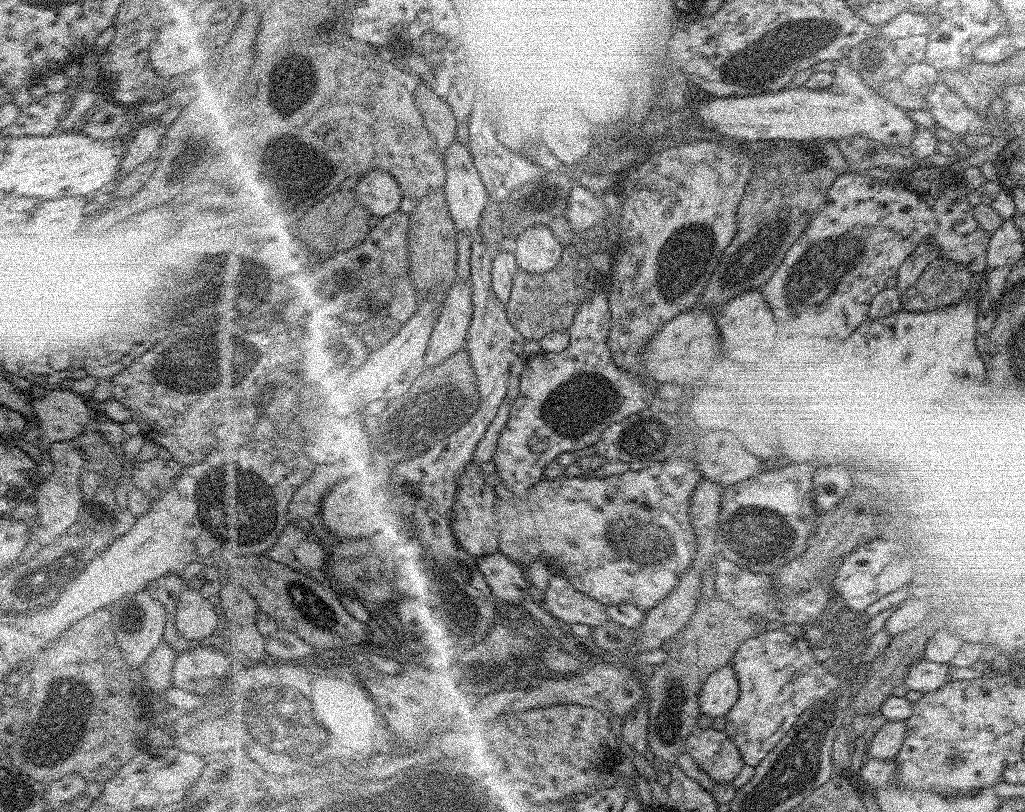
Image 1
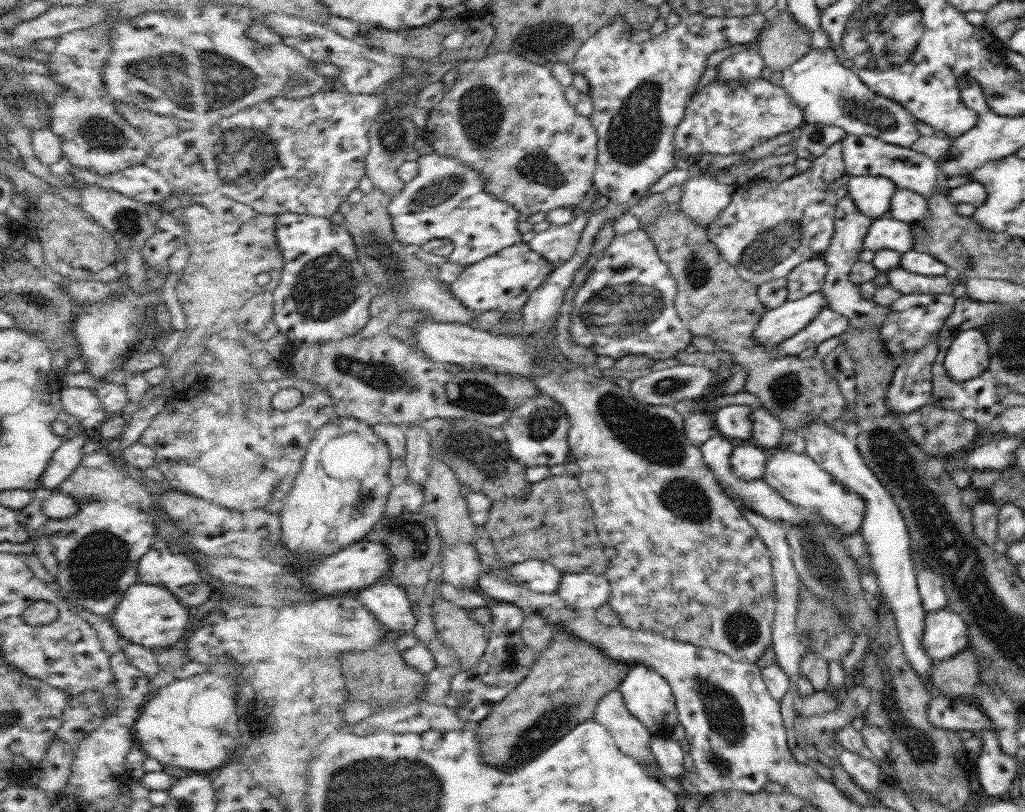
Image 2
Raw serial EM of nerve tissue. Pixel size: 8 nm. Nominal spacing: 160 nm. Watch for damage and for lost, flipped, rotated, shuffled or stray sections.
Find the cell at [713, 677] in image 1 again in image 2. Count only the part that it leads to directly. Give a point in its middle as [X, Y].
[702, 199]

